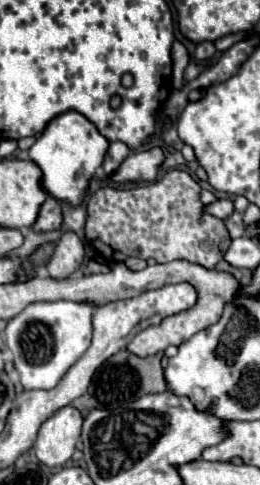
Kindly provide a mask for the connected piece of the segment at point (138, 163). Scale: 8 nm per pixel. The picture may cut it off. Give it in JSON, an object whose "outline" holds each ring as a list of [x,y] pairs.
{"outline":[[[158,146],[144,148],[140,152],[130,154],[122,162],[118,172],[112,176],[112,180],[116,180],[116,182],[154,182],[164,160],[166,160],[166,156],[164,156],[162,148],[158,148]]]}

